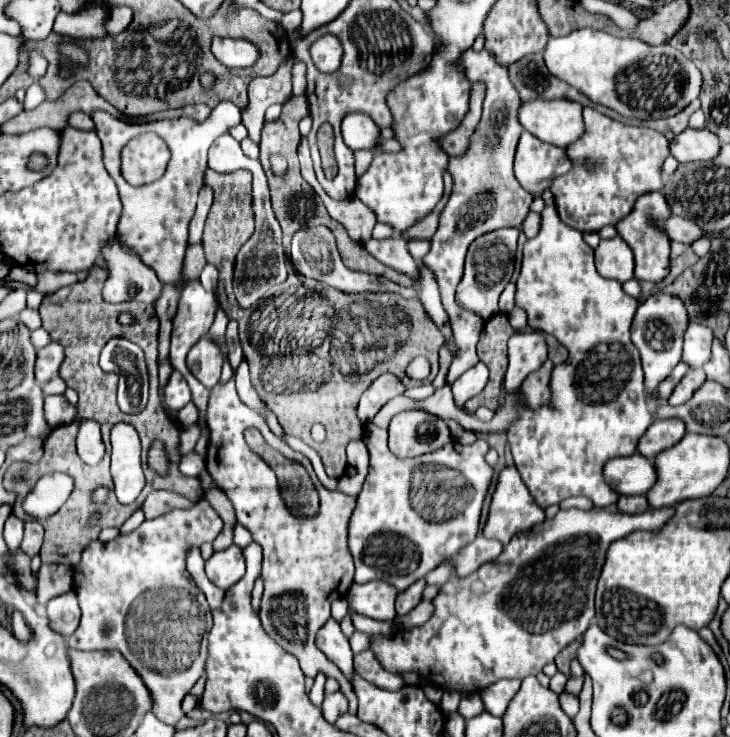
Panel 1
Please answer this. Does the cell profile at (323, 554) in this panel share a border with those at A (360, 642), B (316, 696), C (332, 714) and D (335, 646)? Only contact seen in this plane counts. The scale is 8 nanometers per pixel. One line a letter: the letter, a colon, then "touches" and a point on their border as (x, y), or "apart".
A: apart
B: touches (321, 671)
C: touches (346, 697)
D: touches (327, 656)

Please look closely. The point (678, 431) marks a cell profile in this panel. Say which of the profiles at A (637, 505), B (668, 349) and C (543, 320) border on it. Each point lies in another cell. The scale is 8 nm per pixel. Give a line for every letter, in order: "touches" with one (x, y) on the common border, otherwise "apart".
A: apart
B: apart
C: touches (643, 435)

